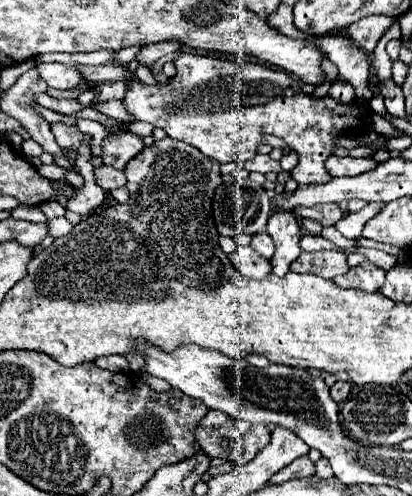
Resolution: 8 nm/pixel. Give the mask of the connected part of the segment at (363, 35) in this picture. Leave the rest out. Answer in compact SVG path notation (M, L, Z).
M368 16L362 18L354 24L350 24L346 28L346 36L350 36L350 40L354 40L354 44L358 44L358 48L362 48L364 52L374 52L378 40L384 36L384 32L396 22L396 18L392 16Z

